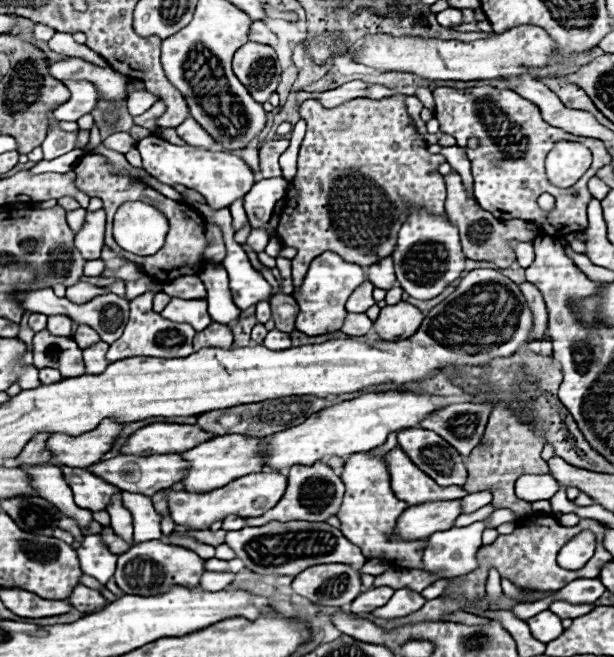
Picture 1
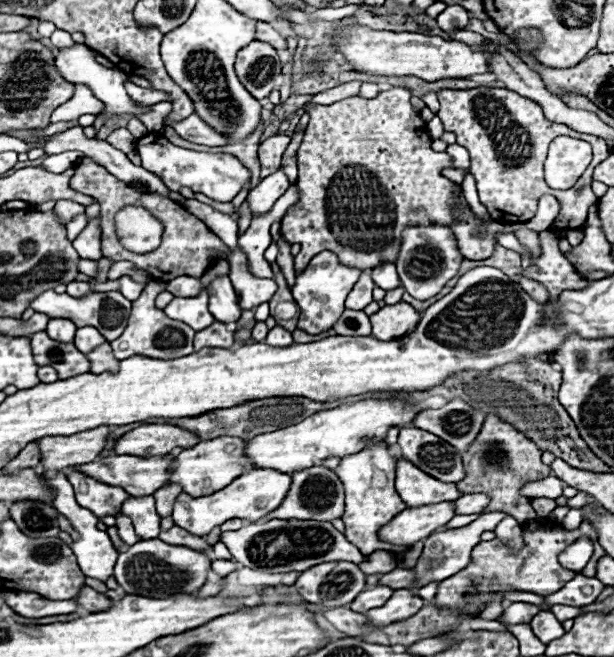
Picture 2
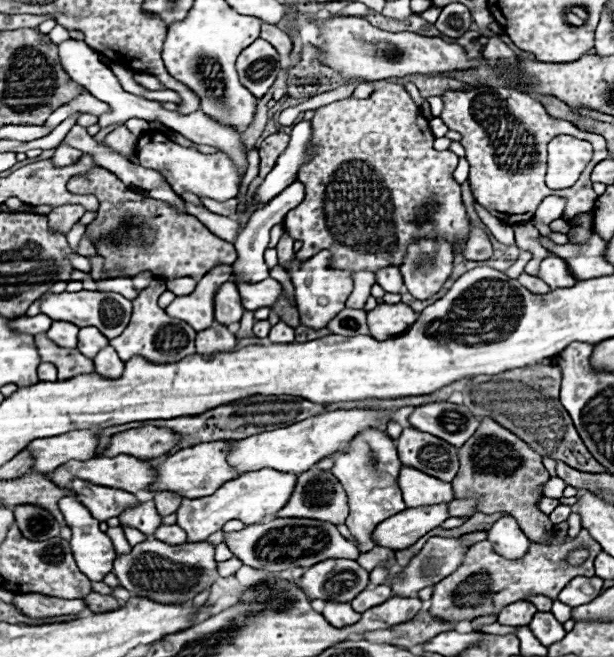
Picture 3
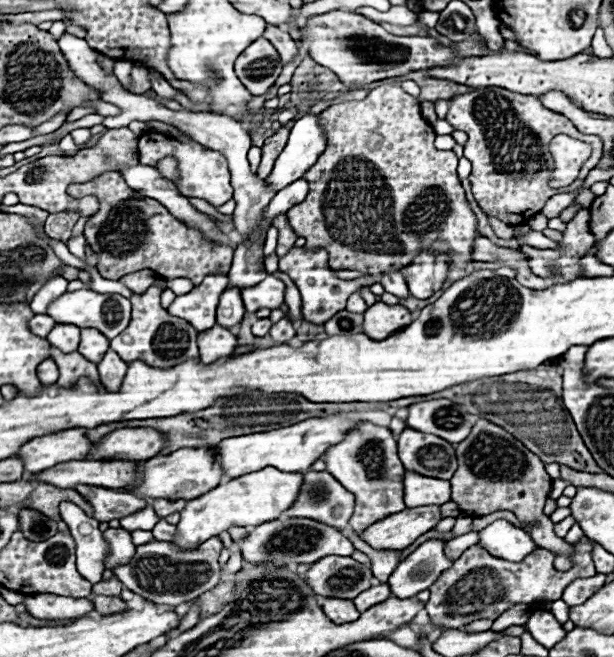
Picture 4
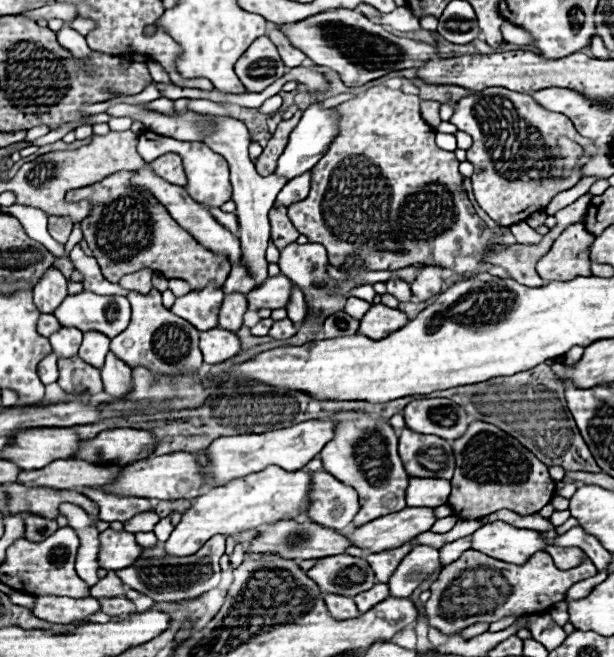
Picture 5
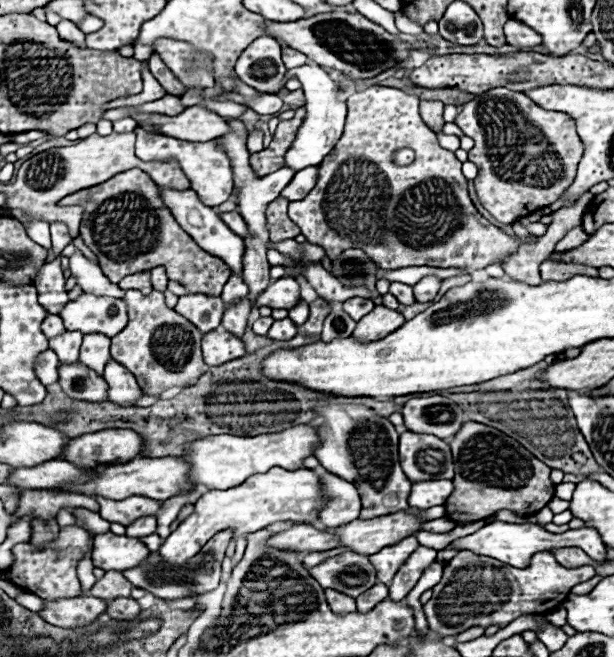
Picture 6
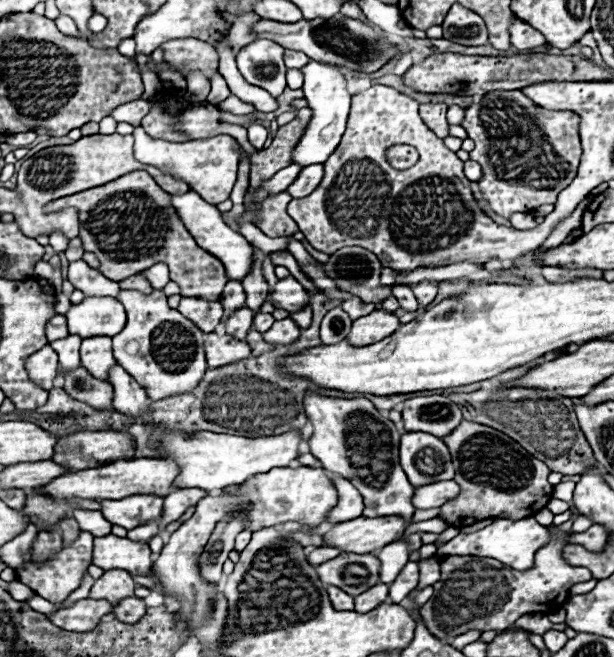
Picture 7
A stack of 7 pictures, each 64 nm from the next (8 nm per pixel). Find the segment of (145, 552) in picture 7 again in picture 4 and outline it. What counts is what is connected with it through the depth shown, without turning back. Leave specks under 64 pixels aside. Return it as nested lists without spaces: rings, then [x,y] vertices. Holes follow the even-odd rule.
[[[108,528],[104,532],[104,538],[110,544],[110,556],[106,558],[106,568],[112,570],[120,564],[126,564],[134,556],[136,546],[132,544],[130,532],[126,532],[124,528]]]

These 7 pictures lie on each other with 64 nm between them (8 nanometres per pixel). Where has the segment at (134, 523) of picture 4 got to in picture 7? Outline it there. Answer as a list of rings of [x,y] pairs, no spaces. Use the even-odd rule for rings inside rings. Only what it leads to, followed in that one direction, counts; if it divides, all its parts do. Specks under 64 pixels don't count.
[[[152,520],[150,524],[140,524],[138,528],[128,530],[128,538],[130,540],[138,540],[138,542],[146,542],[156,534],[158,534],[158,522],[156,520]]]

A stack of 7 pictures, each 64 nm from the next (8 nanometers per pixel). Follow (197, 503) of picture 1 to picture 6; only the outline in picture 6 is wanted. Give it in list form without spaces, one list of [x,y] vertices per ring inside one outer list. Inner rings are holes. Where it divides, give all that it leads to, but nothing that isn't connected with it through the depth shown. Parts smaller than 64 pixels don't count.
[[[270,468],[266,474],[254,474],[242,484],[228,488],[228,490],[210,490],[198,498],[194,504],[194,512],[180,522],[180,526],[166,538],[160,548],[162,560],[170,568],[182,568],[190,556],[196,556],[200,548],[222,530],[234,530],[234,534],[256,532],[274,522],[316,522],[318,508],[326,502],[320,492],[320,480],[314,470],[300,468],[300,470],[284,470],[284,468]]]

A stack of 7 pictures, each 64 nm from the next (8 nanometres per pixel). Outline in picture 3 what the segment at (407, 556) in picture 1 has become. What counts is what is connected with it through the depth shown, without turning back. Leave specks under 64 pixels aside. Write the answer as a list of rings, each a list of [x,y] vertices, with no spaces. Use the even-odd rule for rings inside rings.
[[[374,428],[360,432],[348,452],[338,452],[334,454],[334,468],[330,470],[340,484],[344,486],[346,494],[350,496],[348,506],[350,506],[350,516],[346,518],[346,526],[350,534],[354,536],[360,552],[370,552],[376,544],[370,538],[370,532],[386,518],[394,516],[396,512],[406,510],[402,502],[402,492],[398,488],[398,472],[400,472],[402,462],[398,460],[394,442],[384,434]]]

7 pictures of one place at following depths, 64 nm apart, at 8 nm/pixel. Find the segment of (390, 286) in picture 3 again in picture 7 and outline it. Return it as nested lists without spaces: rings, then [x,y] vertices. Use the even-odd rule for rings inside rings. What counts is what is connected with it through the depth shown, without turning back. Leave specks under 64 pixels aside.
[[[394,284],[394,286],[392,286],[392,296],[396,296],[396,300],[400,302],[400,306],[406,308],[406,310],[416,310],[416,308],[418,308],[418,302],[416,302],[410,286]]]

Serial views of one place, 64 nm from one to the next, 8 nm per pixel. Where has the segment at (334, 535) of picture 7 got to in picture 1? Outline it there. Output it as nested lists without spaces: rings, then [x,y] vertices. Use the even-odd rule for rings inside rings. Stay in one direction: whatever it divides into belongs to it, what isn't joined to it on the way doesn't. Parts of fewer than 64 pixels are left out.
[[[438,500],[410,506],[398,518],[396,534],[402,540],[428,538],[434,532],[450,530],[460,514],[462,514],[460,500]]]

